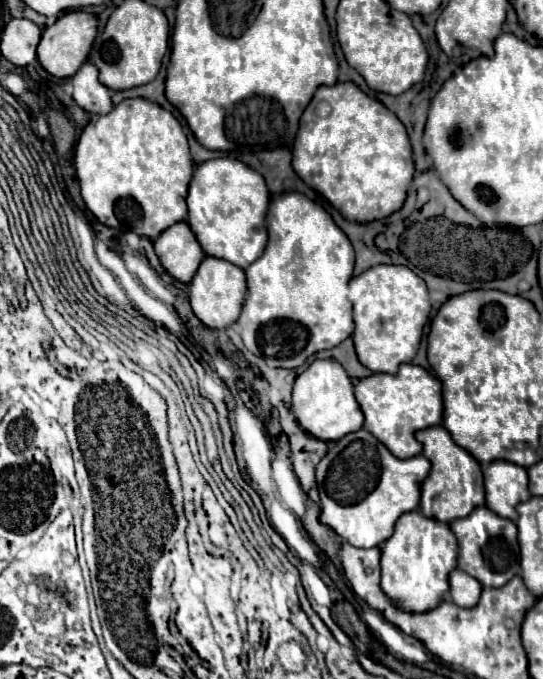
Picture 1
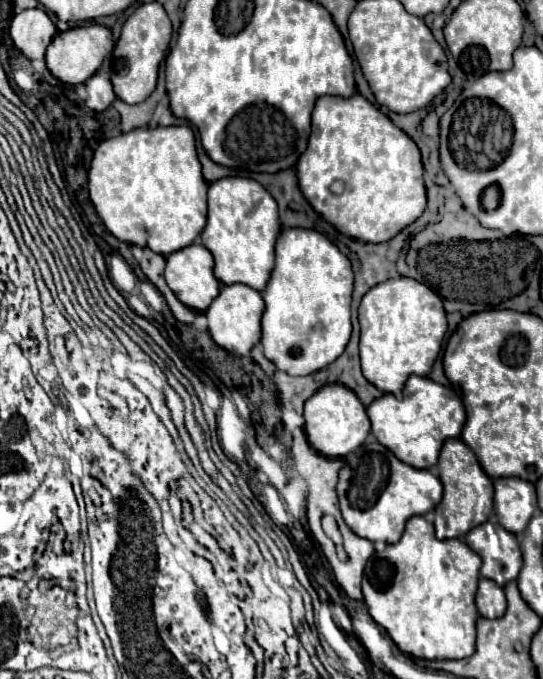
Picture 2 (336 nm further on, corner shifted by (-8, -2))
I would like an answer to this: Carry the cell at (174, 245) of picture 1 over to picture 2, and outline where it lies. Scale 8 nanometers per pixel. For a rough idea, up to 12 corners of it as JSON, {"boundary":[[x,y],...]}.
{"boundary":[[201,244],[169,254],[165,280],[179,302],[205,312],[221,290]]}

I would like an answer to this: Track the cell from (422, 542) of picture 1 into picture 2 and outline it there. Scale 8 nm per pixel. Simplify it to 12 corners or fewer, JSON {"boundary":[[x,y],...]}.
{"boundary":[[425,516],[361,590],[403,654],[475,652],[479,554]]}

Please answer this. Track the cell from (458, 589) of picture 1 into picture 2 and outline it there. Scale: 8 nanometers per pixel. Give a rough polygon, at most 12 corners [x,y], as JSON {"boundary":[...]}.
{"boundary":[[479,582],[475,602],[483,618],[501,618],[507,610],[503,588]]}

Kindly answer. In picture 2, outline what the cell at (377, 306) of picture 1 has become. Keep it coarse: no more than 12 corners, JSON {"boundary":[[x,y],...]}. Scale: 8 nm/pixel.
{"boundary":[[413,278],[359,306],[361,370],[387,394],[427,376],[443,300]]}

